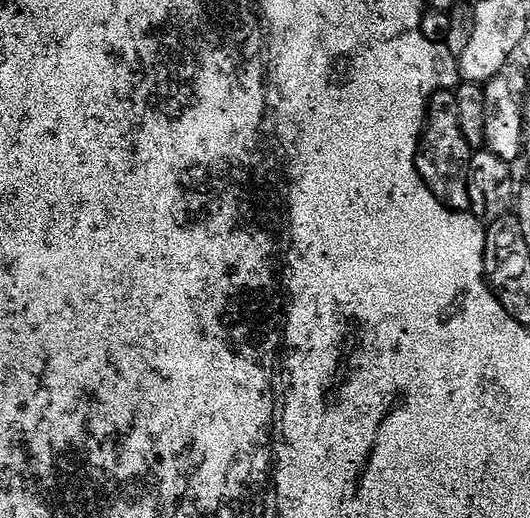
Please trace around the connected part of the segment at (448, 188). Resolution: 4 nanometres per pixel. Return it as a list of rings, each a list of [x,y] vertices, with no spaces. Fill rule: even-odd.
[[[451,89],[438,91],[428,101],[428,118],[424,120],[424,133],[420,136],[416,166],[418,175],[424,180],[424,186],[453,213],[466,213],[470,210],[468,164],[473,152],[473,146],[466,143],[462,135],[462,127],[458,123],[455,92]]]

